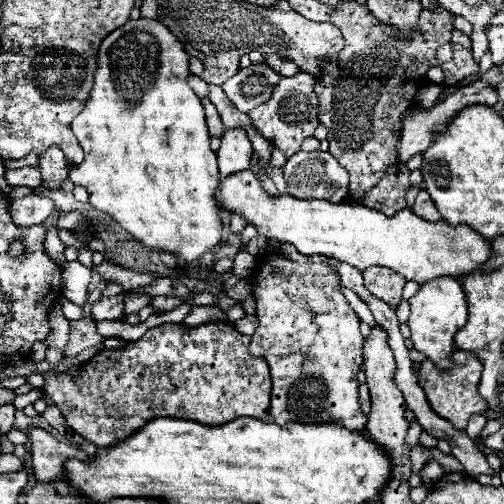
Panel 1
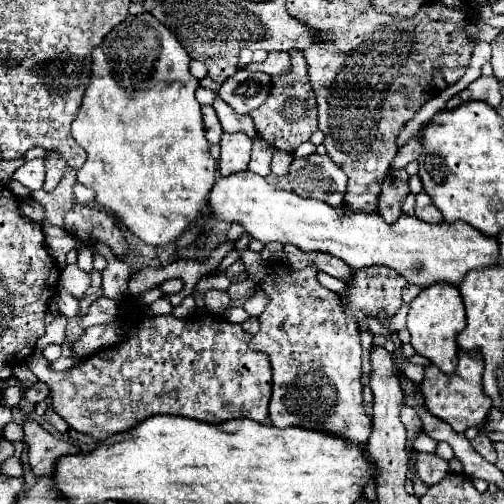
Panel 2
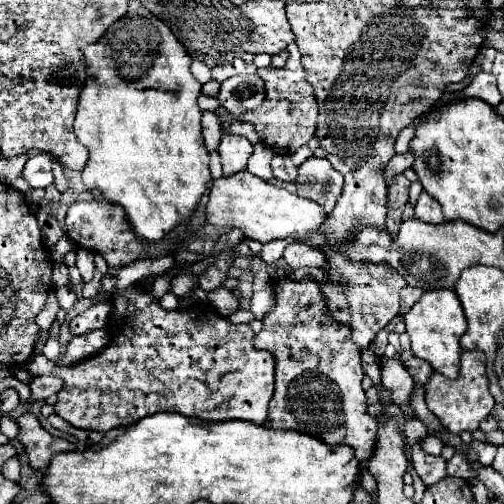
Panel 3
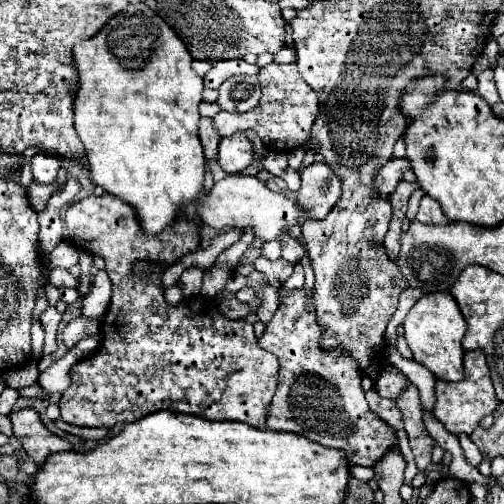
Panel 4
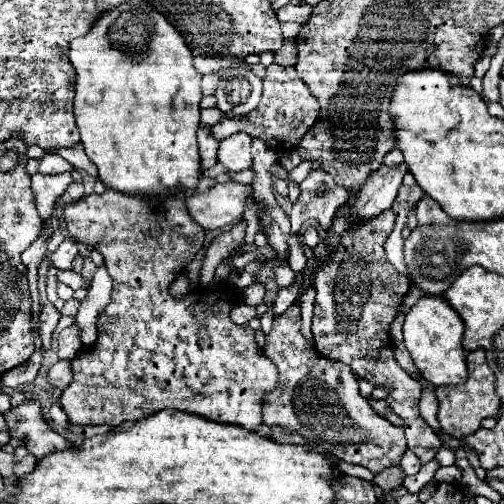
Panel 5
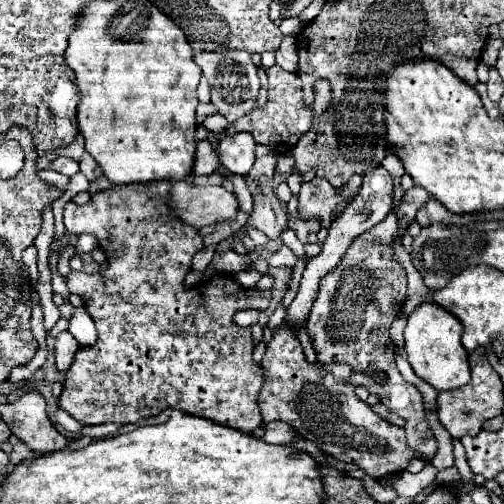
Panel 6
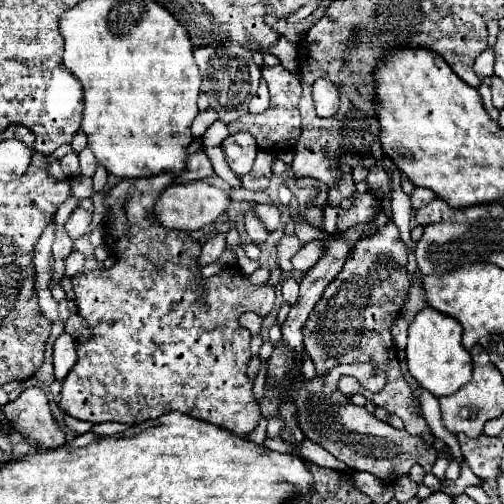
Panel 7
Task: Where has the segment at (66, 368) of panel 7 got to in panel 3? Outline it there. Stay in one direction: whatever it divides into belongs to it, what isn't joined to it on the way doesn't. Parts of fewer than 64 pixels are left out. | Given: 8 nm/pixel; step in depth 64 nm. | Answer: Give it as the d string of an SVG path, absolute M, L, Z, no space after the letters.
M102 302L102 304L90 306L86 312L78 314L76 318L70 320L70 334L72 336L82 336L86 332L102 328L104 324L108 324L108 312L110 310L112 310L110 302Z

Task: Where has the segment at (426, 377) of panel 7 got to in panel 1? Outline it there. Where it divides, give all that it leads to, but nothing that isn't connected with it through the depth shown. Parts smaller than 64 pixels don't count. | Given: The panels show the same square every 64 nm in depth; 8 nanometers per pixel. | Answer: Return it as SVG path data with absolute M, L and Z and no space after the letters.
M444 276L440 280L422 284L416 296L412 296L408 302L410 302L408 326L412 330L414 348L422 352L426 358L430 358L438 368L450 370L454 364L452 360L454 334L466 324L466 318L468 318L468 304L466 304L466 296L460 280Z

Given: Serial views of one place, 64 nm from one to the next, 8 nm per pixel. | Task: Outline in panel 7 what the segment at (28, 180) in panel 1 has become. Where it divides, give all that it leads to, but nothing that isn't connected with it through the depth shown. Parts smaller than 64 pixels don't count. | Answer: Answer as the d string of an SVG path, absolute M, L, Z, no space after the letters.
M72 152L62 158L62 168L68 176L78 176L80 174L80 164L78 164L78 154Z

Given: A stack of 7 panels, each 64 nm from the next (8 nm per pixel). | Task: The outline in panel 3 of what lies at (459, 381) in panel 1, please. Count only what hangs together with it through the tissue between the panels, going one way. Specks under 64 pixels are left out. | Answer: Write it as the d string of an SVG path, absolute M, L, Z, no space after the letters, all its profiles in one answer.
M480 350L462 352L462 366L460 376L456 380L448 380L440 376L438 372L432 374L430 384L426 384L426 404L428 408L440 418L442 426L452 432L460 434L464 430L474 432L478 430L478 424L492 412L494 398L488 388L488 376L486 376L486 356Z

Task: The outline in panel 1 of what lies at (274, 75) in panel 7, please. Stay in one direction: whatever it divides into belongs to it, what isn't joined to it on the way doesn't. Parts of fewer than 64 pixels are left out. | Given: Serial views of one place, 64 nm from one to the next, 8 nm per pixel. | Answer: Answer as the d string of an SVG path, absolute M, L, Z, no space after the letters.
M298 72L292 78L280 78L280 82L272 90L272 98L250 112L254 128L286 156L296 154L304 138L312 136L318 126L318 100L314 94L314 82L316 78L306 72Z

